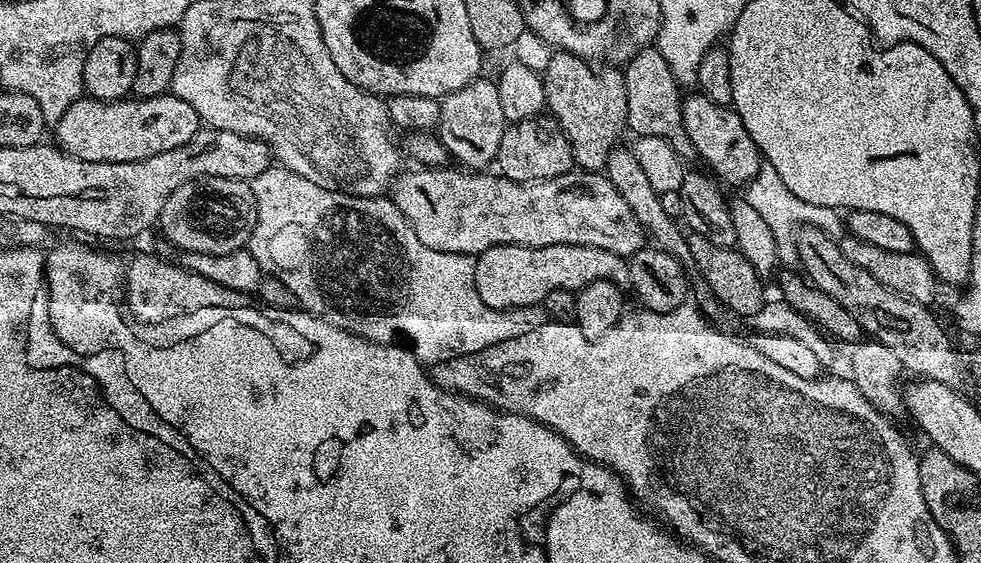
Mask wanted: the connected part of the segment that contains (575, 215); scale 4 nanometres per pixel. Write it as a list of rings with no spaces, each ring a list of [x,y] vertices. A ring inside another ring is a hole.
[[[416,166],[413,169],[413,172],[404,170],[397,175],[390,188],[390,199],[408,219],[414,234],[418,234],[418,242],[430,246],[430,250],[463,252],[475,258],[495,244],[525,244],[531,248],[569,244],[610,250],[610,254],[630,258],[646,246],[644,227],[634,218],[634,210],[626,206],[622,194],[614,190],[614,182],[610,182],[603,171],[573,170],[558,178],[523,184],[499,174],[491,176],[488,170],[455,172],[452,166]]]

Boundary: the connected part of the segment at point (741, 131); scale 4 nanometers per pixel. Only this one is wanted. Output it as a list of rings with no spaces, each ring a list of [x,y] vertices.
[[[685,95],[682,100],[682,126],[694,146],[696,156],[708,163],[707,171],[721,185],[741,184],[747,186],[756,179],[762,163],[754,138],[750,138],[742,118],[738,118],[735,108],[718,106],[705,96]]]

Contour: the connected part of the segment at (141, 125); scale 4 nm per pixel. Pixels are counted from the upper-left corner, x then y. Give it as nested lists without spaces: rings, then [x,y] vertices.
[[[165,94],[162,96],[141,96],[122,100],[93,100],[81,98],[64,111],[62,118],[54,126],[55,143],[67,156],[82,158],[86,162],[138,162],[142,158],[150,158],[154,154],[162,154],[162,150],[174,150],[174,146],[182,146],[194,138],[202,125],[194,109],[182,102],[182,98]]]

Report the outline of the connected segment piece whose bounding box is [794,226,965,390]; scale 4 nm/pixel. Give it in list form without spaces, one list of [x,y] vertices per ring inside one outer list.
[[[805,226],[795,233],[794,239],[798,246],[799,267],[804,267],[803,275],[818,290],[830,294],[834,302],[841,304],[850,313],[850,318],[858,322],[865,337],[882,342],[882,346],[890,346],[890,350],[894,350],[894,358],[902,362],[905,373],[913,372],[913,377],[942,382],[942,386],[957,390],[965,387],[964,364],[951,338],[936,321],[931,307],[882,286],[874,274],[866,274],[862,266],[854,266],[854,262],[842,254],[839,243],[822,230]]]

